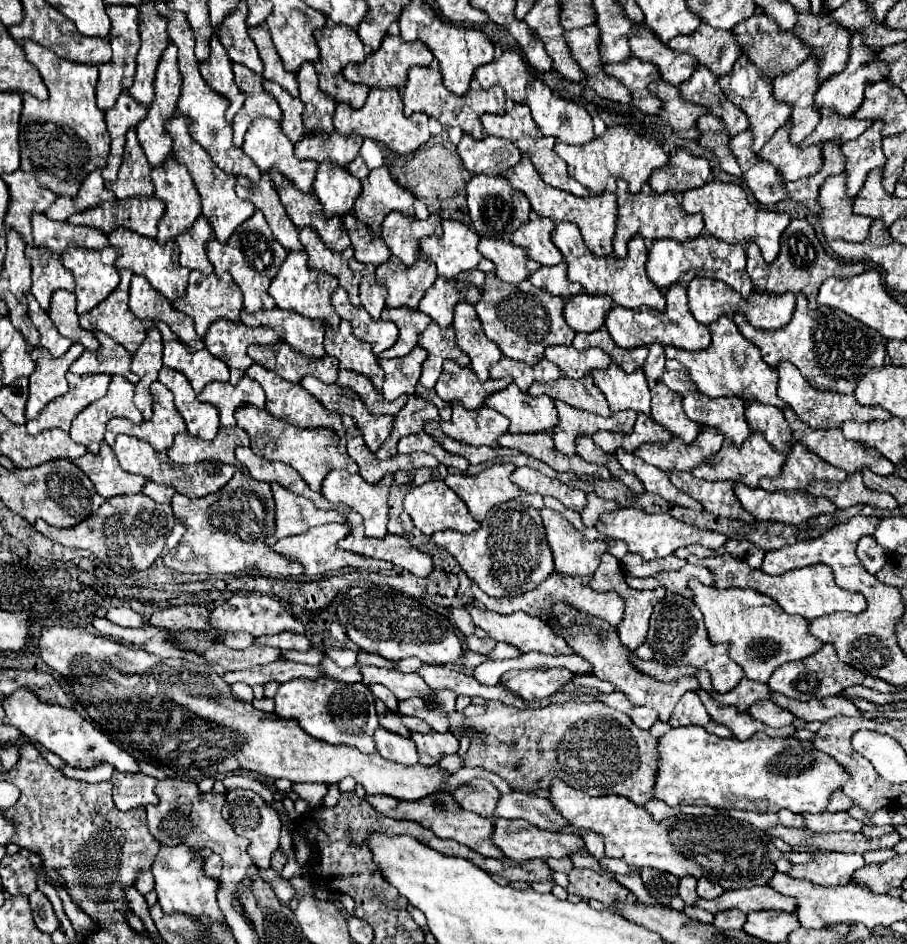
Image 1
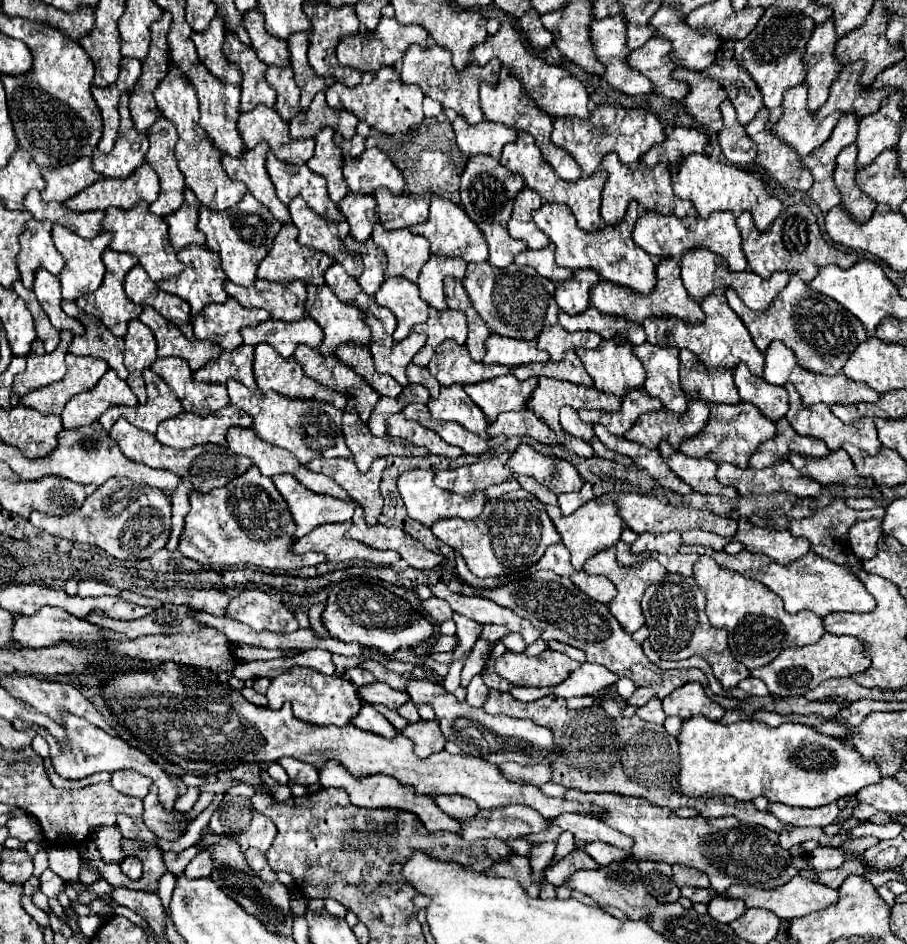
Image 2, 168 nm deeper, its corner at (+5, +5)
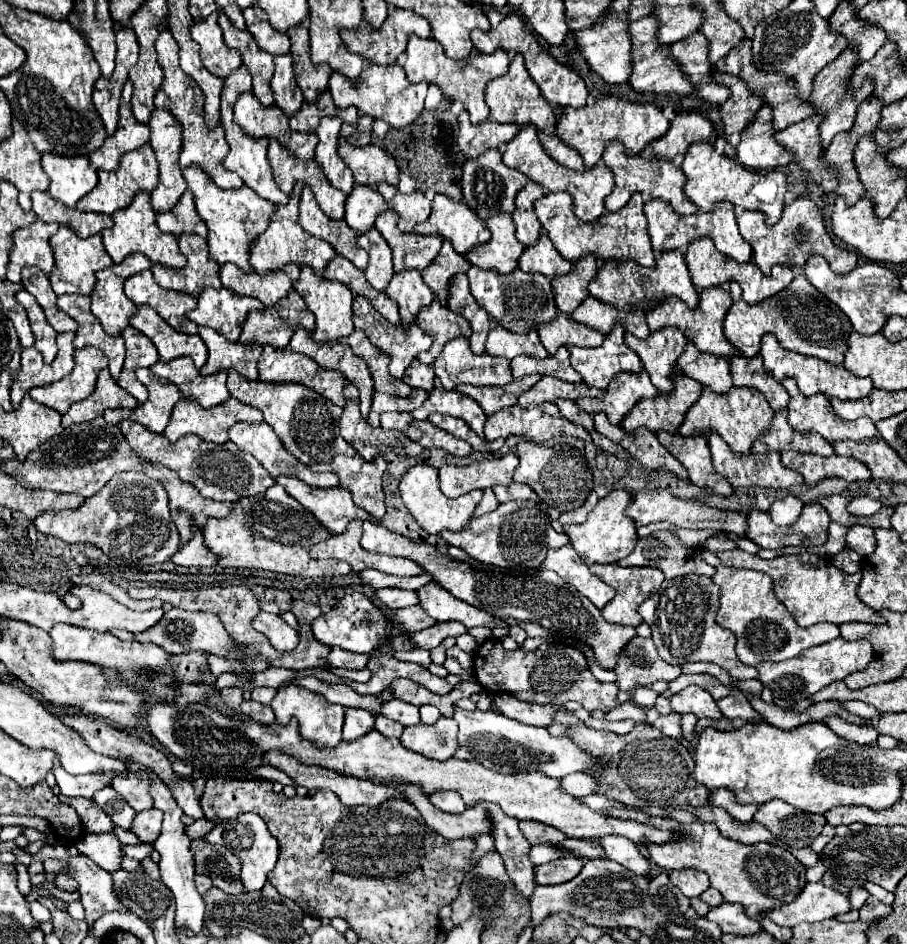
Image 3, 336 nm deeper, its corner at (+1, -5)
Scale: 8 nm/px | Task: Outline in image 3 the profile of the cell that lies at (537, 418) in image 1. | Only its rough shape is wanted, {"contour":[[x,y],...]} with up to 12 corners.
{"contour":[[524,376],[506,386],[470,386],[456,390],[480,404],[486,416],[516,406],[520,394],[542,376]]}

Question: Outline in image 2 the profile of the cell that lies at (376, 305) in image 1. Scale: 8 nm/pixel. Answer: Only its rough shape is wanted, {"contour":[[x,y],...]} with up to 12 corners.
{"contour":[[352,236],[346,248],[364,260],[358,278],[362,290],[374,296],[384,282],[386,256],[372,240],[364,244]]}

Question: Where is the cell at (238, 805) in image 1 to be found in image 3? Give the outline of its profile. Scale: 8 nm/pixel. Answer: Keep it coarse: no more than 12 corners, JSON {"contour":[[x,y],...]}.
{"contour":[[256,814],[220,822],[206,836],[242,858],[240,880],[262,890],[278,842]]}

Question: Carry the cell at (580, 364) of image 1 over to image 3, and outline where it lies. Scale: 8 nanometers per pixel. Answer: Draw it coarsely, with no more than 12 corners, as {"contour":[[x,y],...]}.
{"contour":[[566,314],[538,326],[548,354],[560,346],[596,348],[604,334],[572,322]]}

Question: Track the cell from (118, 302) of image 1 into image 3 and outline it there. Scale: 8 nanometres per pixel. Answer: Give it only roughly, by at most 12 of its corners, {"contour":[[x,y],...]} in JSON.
{"contour":[[144,254],[96,272],[92,314],[120,336],[138,310],[124,282],[152,264]]}

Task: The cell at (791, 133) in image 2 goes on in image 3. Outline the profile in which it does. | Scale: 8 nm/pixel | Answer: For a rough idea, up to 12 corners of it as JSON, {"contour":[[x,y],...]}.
{"contour":[[844,50],[814,78],[810,104],[824,116],[820,146],[846,132],[872,94],[848,92],[856,52]]}

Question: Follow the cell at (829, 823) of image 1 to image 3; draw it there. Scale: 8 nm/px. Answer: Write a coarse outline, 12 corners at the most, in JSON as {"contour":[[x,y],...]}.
{"contour":[[782,800],[760,806],[754,822],[792,848],[810,846],[826,826],[822,814]]}

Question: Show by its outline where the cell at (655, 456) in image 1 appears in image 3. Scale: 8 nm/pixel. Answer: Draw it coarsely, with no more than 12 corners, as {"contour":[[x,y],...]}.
{"contour":[[676,374],[674,390],[642,400],[622,420],[646,428],[676,434],[702,384]]}

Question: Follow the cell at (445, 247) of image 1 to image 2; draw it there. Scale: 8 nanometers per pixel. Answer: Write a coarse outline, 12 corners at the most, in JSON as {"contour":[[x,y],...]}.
{"contour":[[430,198],[426,236],[432,252],[488,260],[482,230],[454,202]]}

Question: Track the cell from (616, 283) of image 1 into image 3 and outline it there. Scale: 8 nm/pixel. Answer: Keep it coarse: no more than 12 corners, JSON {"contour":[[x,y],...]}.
{"contour":[[552,192],[536,216],[572,264],[632,260],[656,266],[642,196],[582,222],[572,196]]}

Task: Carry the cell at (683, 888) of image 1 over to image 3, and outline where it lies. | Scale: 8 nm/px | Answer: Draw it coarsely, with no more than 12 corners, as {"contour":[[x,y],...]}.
{"contour":[[714,888],[700,894],[710,908],[724,902],[722,894]]}

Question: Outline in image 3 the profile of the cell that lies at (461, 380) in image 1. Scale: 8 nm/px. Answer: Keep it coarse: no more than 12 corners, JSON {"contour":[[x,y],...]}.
{"contour":[[450,340],[432,364],[446,390],[504,386],[510,362]]}

